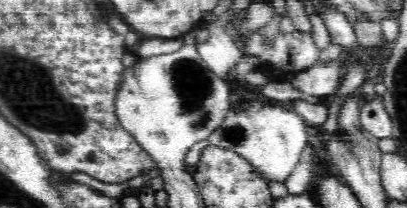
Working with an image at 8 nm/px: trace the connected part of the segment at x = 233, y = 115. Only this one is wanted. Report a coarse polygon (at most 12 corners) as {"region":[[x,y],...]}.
{"region":[[234,75],[207,138],[285,183],[309,142],[304,118]]}

